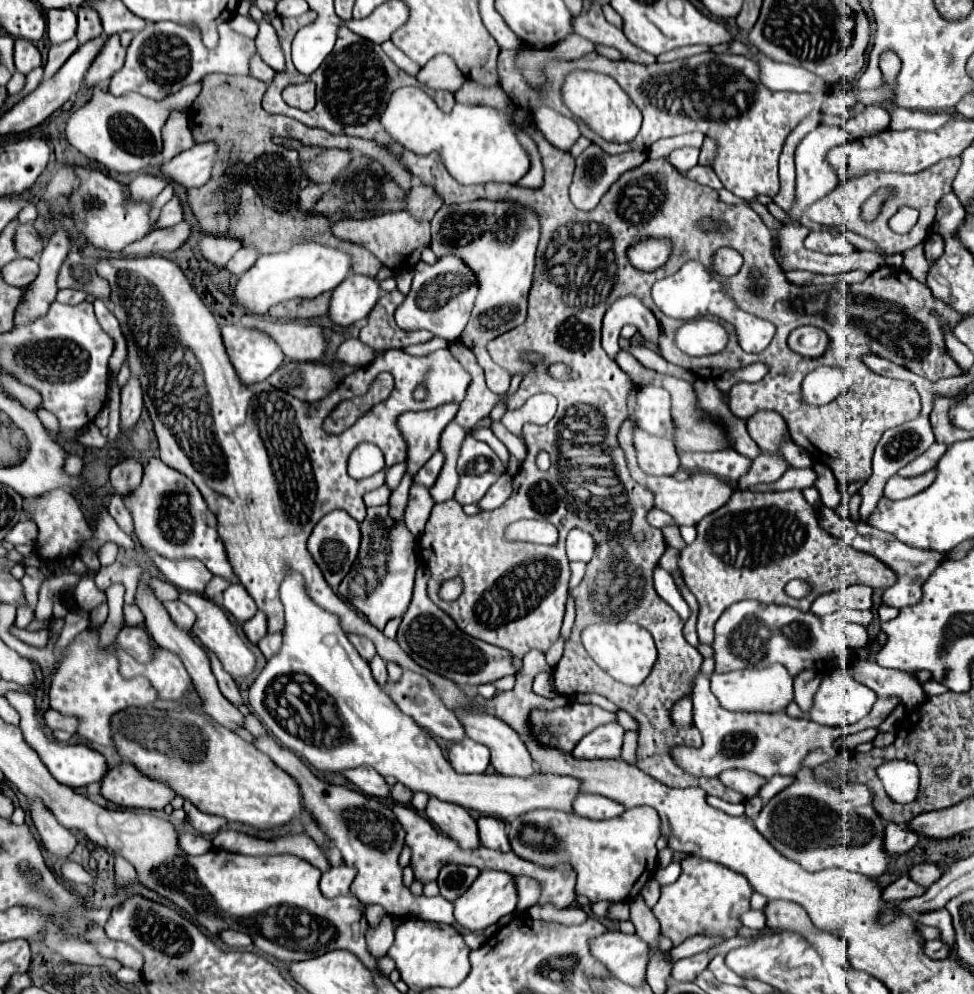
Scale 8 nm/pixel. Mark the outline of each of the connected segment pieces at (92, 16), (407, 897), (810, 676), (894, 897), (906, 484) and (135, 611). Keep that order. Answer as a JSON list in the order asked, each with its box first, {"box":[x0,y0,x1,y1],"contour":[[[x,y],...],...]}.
[{"box":[77,8,103,44],"contour":[[[79,8],[77,10],[77,16],[79,16],[79,26],[77,26],[77,40],[81,44],[93,40],[93,38],[99,38],[103,34],[103,28],[101,28],[101,20],[97,16],[97,12],[93,12],[91,8]]]},{"box":[255,736,455,924],"contour":[[[271,736],[257,738],[255,746],[297,782],[303,794],[305,808],[325,828],[325,836],[341,850],[345,864],[357,870],[357,876],[351,884],[353,896],[357,896],[363,904],[379,904],[385,908],[385,912],[399,918],[421,918],[421,920],[443,922],[443,924],[455,922],[453,906],[443,896],[435,896],[435,898],[413,896],[409,888],[403,886],[403,872],[397,858],[401,848],[405,846],[405,830],[397,824],[397,818],[393,816],[385,800],[367,798],[361,792],[319,780],[303,764],[301,758],[297,758],[291,750],[283,748]]]},{"box":[795,670,821,716],"contour":[[[805,670],[795,678],[795,702],[807,716],[813,706],[813,696],[821,684],[821,676],[815,670]]]},{"box":[881,874,925,902],"contour":[[[905,874],[905,876],[901,876],[899,880],[895,880],[893,884],[889,884],[889,886],[883,890],[881,898],[883,898],[885,902],[901,902],[901,900],[907,900],[907,898],[913,898],[913,896],[921,896],[923,892],[925,892],[925,888],[919,886],[917,882],[913,882],[913,880]]]},{"box":[885,470,937,500],"contour":[[[929,470],[929,472],[925,472],[921,476],[913,476],[913,478],[903,478],[903,476],[897,476],[895,474],[885,484],[885,496],[889,496],[891,500],[915,496],[915,494],[923,492],[925,488],[929,488],[933,484],[935,476],[937,476],[935,470]]]},{"box":[123,605,144,626],"contour":[[[124,605],[123,609],[125,622],[132,626],[141,626],[144,623],[144,615],[135,605]]]}]

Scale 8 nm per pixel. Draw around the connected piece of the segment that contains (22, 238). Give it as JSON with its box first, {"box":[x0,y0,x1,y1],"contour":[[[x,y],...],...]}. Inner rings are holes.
{"box":[15,224,41,260],"contour":[[[19,224],[15,232],[15,248],[19,256],[37,260],[41,254],[41,238],[31,224]]]}

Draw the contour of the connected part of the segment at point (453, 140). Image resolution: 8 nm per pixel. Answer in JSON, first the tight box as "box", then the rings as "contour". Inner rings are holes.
{"box":[381,86,529,184],"contour":[[[413,86],[395,90],[381,114],[381,126],[395,142],[417,156],[439,150],[449,174],[461,184],[515,184],[529,170],[529,156],[517,142],[513,126],[521,128],[527,120],[529,112],[517,106],[513,112],[499,112],[489,106],[455,104],[453,112],[445,114],[421,88]]]}

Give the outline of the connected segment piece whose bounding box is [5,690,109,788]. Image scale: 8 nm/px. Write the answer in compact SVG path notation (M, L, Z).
M9 690L5 694L5 698L9 700L9 704L19 712L21 716L21 732L25 736L25 742L41 756L43 764L51 770L53 778L57 778L59 782L71 786L71 788L81 788L81 786L87 786L89 782L99 782L105 774L107 774L107 762L105 762L105 756L99 754L97 750L91 750L87 746L69 746L69 744L61 744L61 742L55 742L55 740L47 740L45 738L45 728L35 712L35 698L33 694L25 692L25 690Z

